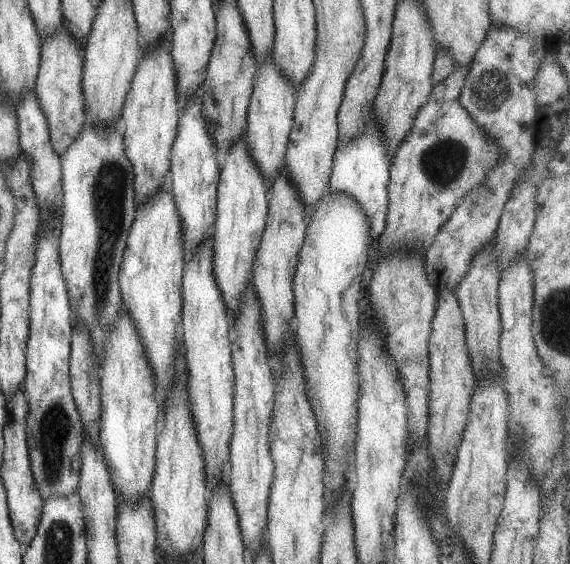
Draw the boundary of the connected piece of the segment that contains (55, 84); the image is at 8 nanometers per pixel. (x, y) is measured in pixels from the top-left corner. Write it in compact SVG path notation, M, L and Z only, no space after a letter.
M63 25L55 30L55 34L47 36L40 46L40 58L35 77L35 96L39 100L39 108L43 110L43 116L47 118L47 130L53 152L59 155L67 150L67 146L80 128L83 128L85 120L85 108L83 108L83 88L81 88L81 70L84 62L84 48L79 48L71 36L67 36L67 28Z

